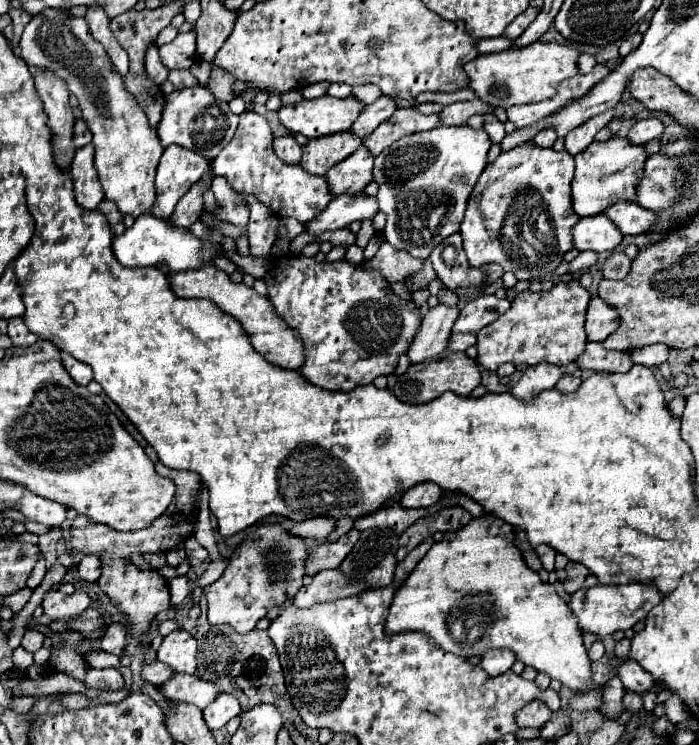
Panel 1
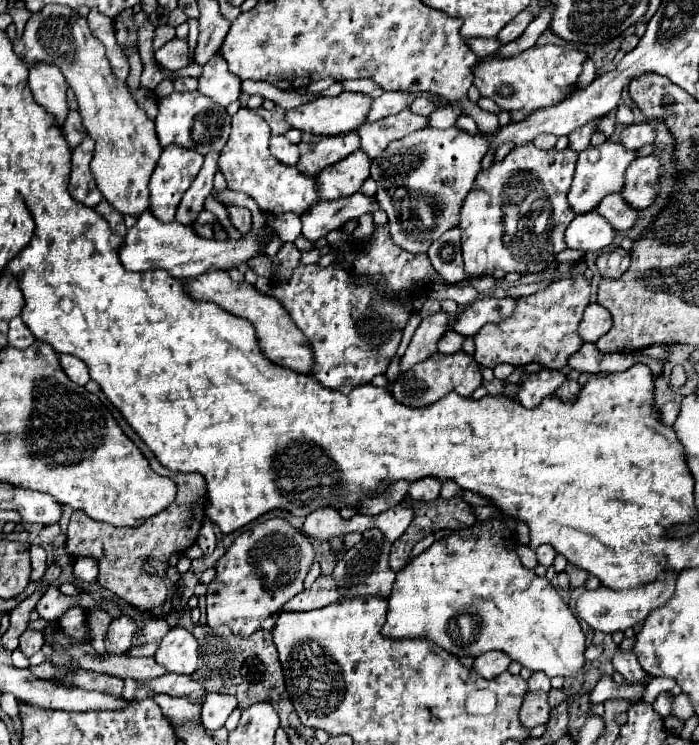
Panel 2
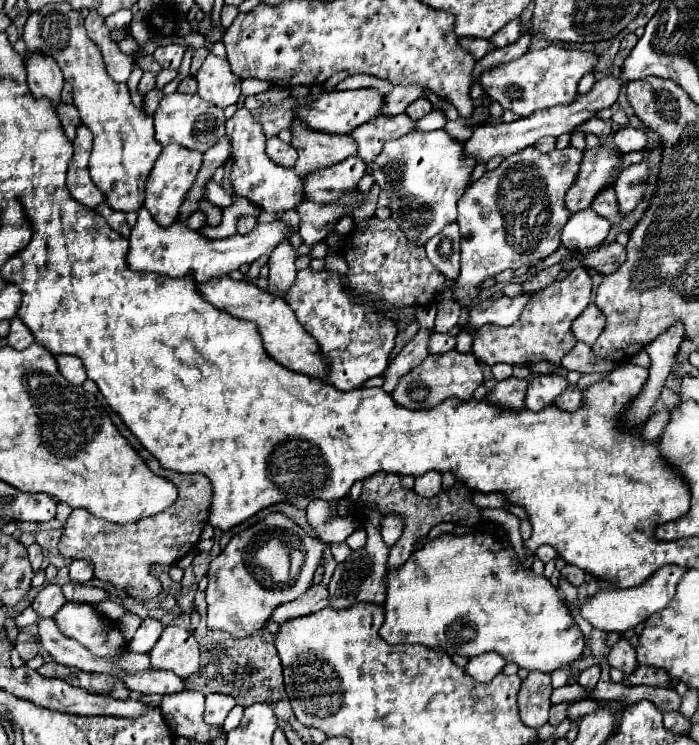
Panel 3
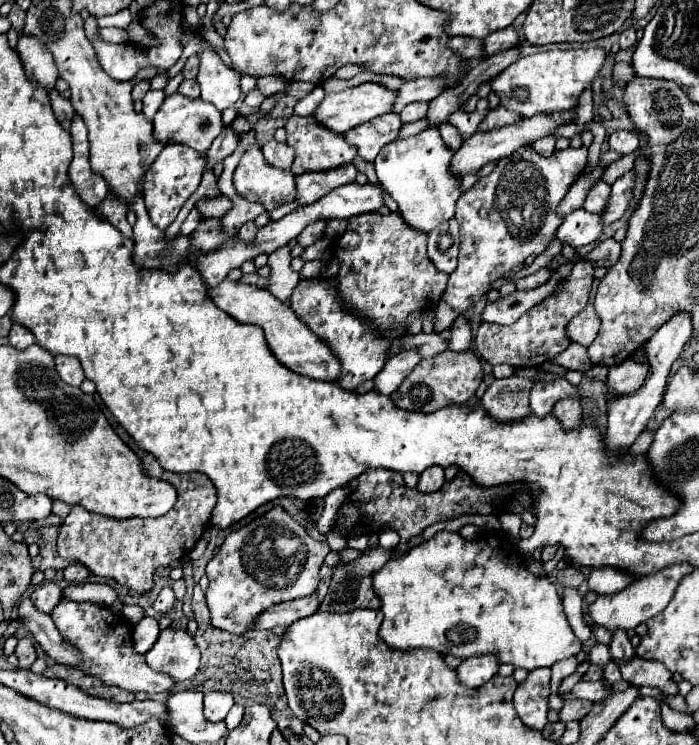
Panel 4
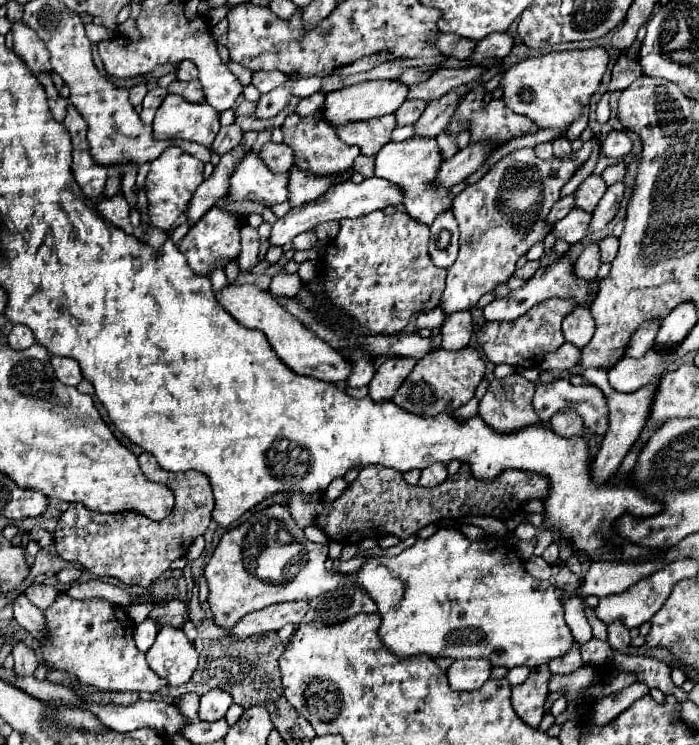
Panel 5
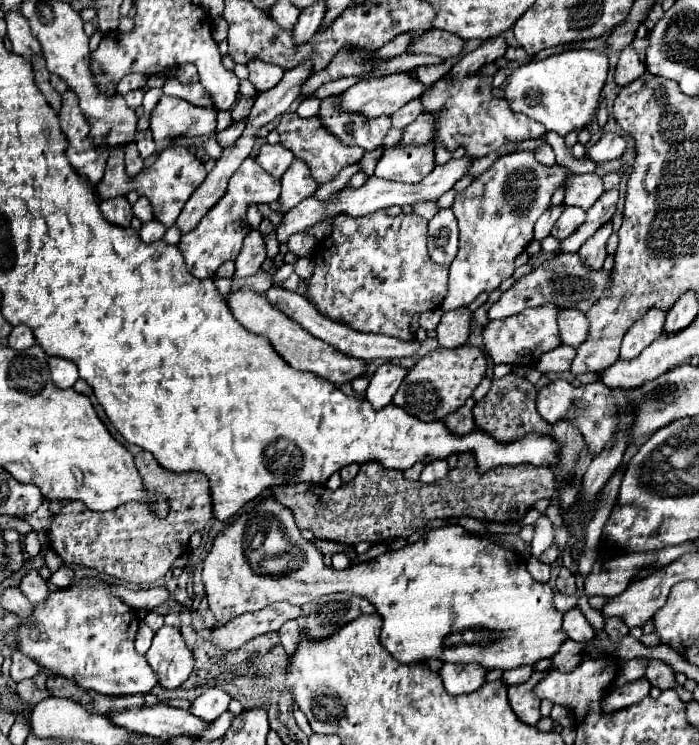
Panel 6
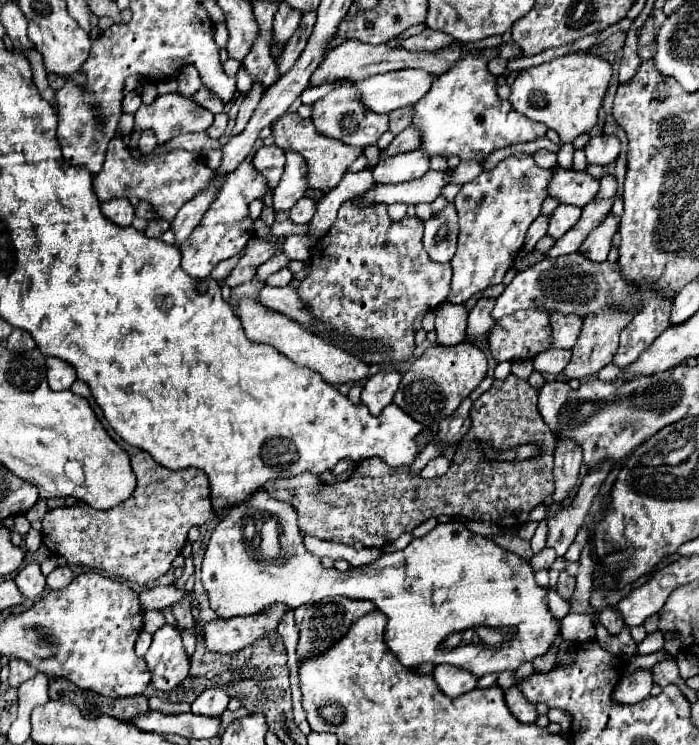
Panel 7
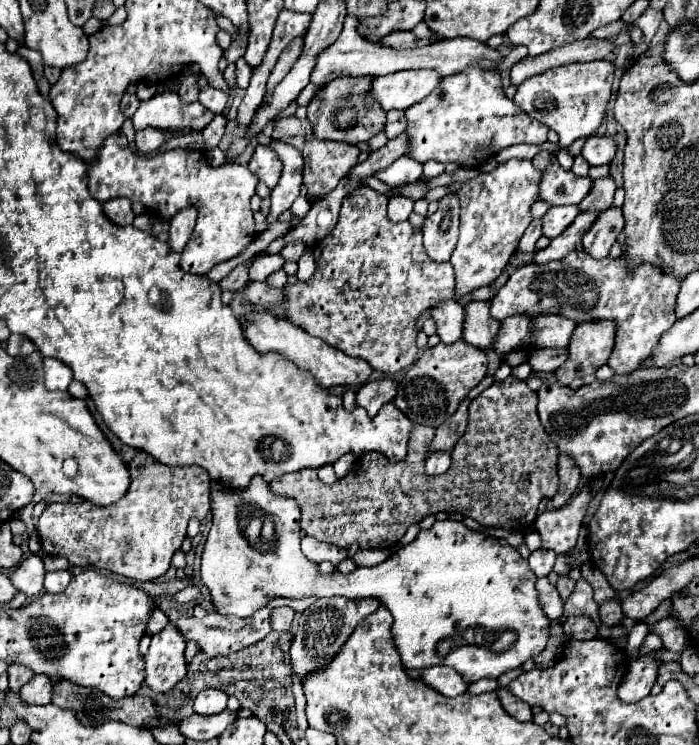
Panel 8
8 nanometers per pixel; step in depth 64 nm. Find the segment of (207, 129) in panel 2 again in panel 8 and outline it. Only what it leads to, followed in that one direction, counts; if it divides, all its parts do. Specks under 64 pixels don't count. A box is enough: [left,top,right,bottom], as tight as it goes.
[132,92,214,130]

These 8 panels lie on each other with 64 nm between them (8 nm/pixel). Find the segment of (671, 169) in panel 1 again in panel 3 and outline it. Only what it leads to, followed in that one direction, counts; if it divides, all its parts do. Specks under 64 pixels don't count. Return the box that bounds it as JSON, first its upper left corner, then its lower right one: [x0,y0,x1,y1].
[614,162,648,216]

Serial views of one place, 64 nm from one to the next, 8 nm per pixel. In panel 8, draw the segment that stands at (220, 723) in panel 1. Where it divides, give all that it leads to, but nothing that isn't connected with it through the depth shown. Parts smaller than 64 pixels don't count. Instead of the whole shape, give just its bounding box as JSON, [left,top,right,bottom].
[194,688,228,716]

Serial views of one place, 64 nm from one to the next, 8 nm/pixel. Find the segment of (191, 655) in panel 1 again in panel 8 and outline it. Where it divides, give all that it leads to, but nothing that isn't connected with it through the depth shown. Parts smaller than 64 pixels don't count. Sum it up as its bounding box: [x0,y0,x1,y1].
[144,624,186,692]

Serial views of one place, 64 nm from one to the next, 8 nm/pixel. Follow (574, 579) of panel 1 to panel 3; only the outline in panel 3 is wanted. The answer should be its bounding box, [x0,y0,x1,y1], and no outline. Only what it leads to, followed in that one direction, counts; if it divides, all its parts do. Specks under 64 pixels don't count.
[560,566,586,586]

